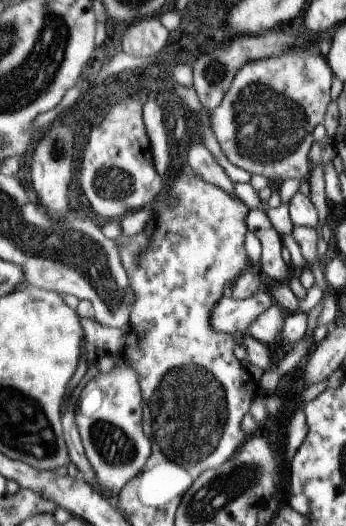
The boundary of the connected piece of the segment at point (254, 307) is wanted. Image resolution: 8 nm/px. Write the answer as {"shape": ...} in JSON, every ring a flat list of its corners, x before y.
{"shape":[[265,289,257,290,252,296,242,300,221,296,211,308,210,325,216,332,242,335,247,326,274,303,274,299]]}

